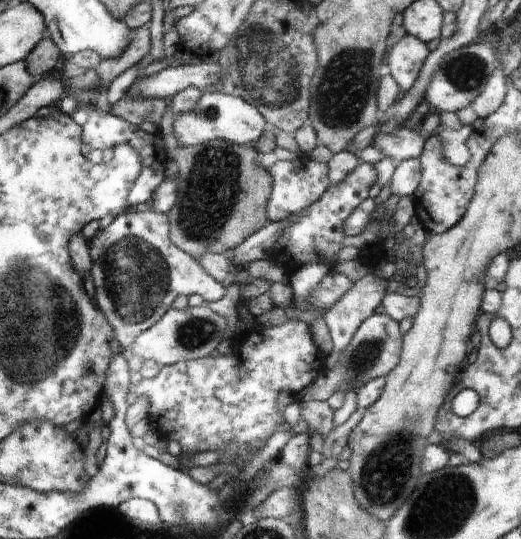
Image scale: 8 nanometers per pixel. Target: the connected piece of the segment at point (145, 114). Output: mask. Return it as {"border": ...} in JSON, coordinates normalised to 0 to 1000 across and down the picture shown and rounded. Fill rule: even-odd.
{"border":[[[242,178],[215,195],[215,208],[223,217],[259,234],[267,234],[274,226],[307,234],[319,197],[322,193],[315,184],[253,184],[250,178]]]}

